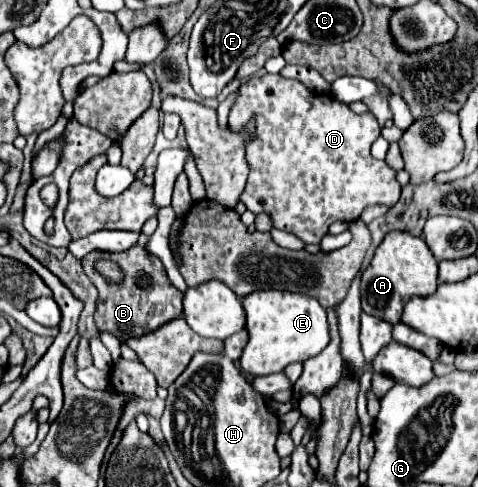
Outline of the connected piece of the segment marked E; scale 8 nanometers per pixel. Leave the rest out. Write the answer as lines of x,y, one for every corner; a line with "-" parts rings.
260,290
248,294
242,300
242,306
246,310
248,344
242,352
240,366
252,376
282,372
292,362
304,362
316,356
330,342
326,310
312,296
282,290

